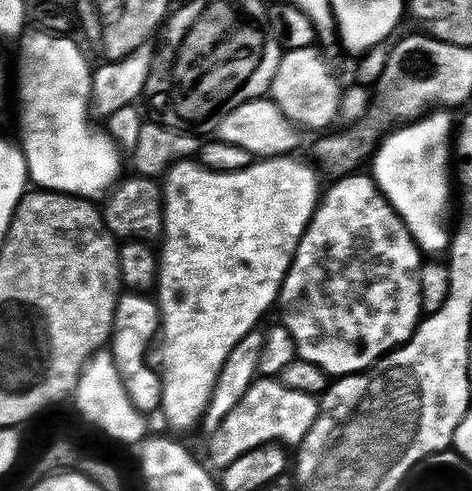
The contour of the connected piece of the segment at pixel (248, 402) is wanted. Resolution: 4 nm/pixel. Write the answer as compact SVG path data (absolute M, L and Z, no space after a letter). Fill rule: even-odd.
M275 377L260 378L247 390L245 397L233 409L233 413L225 417L222 425L214 428L210 466L219 467L218 469L229 468L233 461L245 457L245 453L267 443L282 441L287 445L302 444L309 429L313 429L320 410L321 403L316 396L297 393Z

